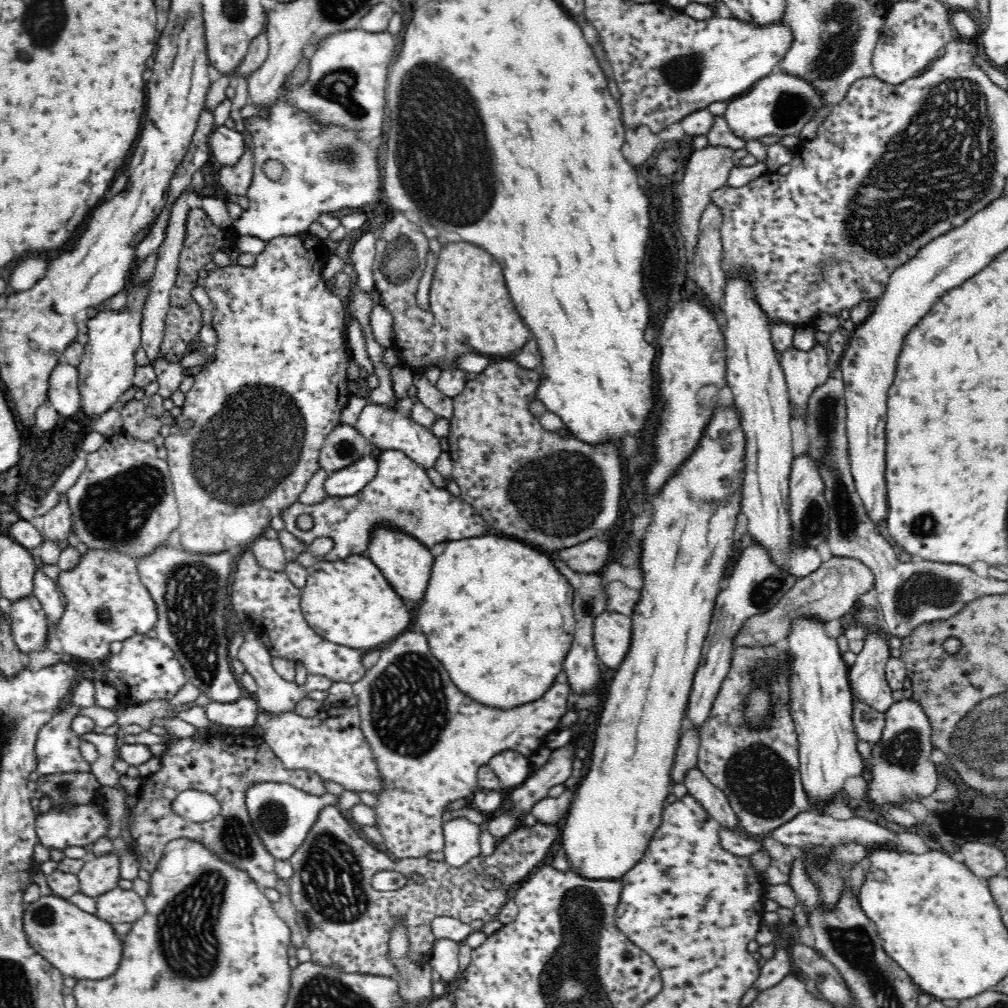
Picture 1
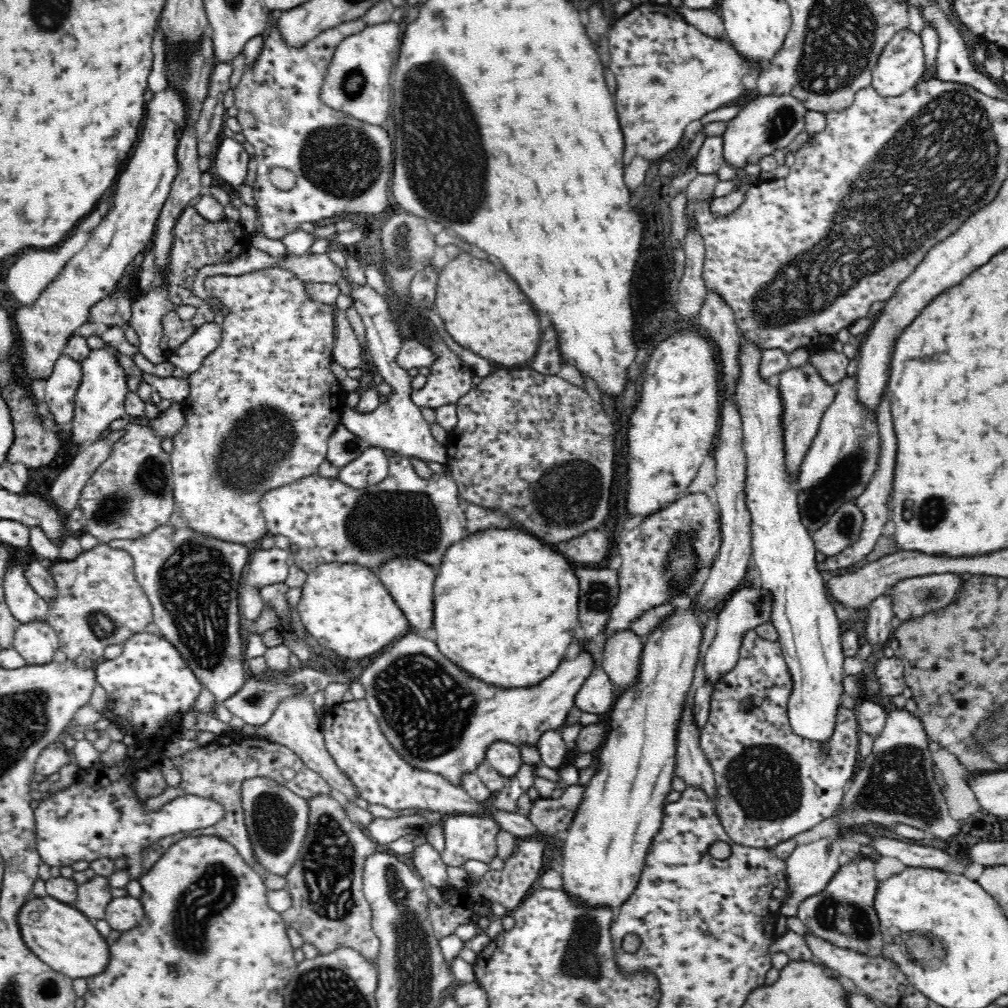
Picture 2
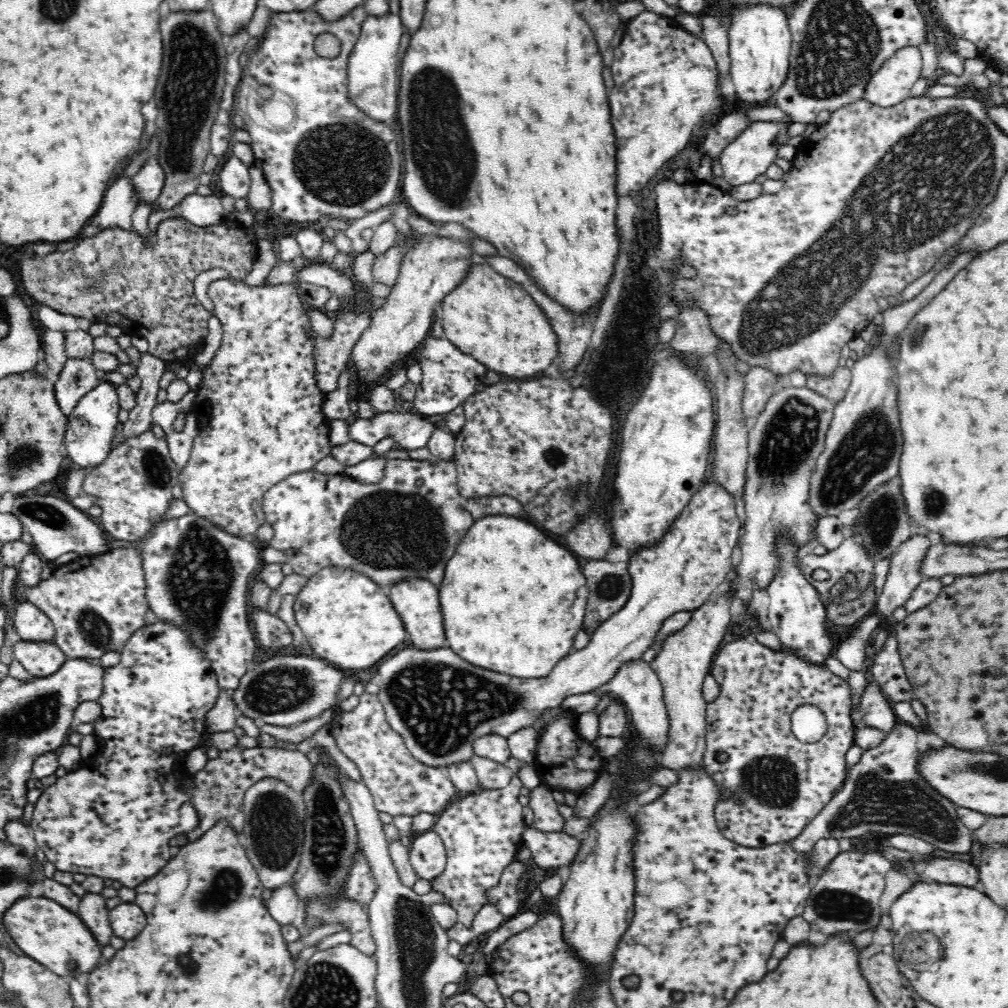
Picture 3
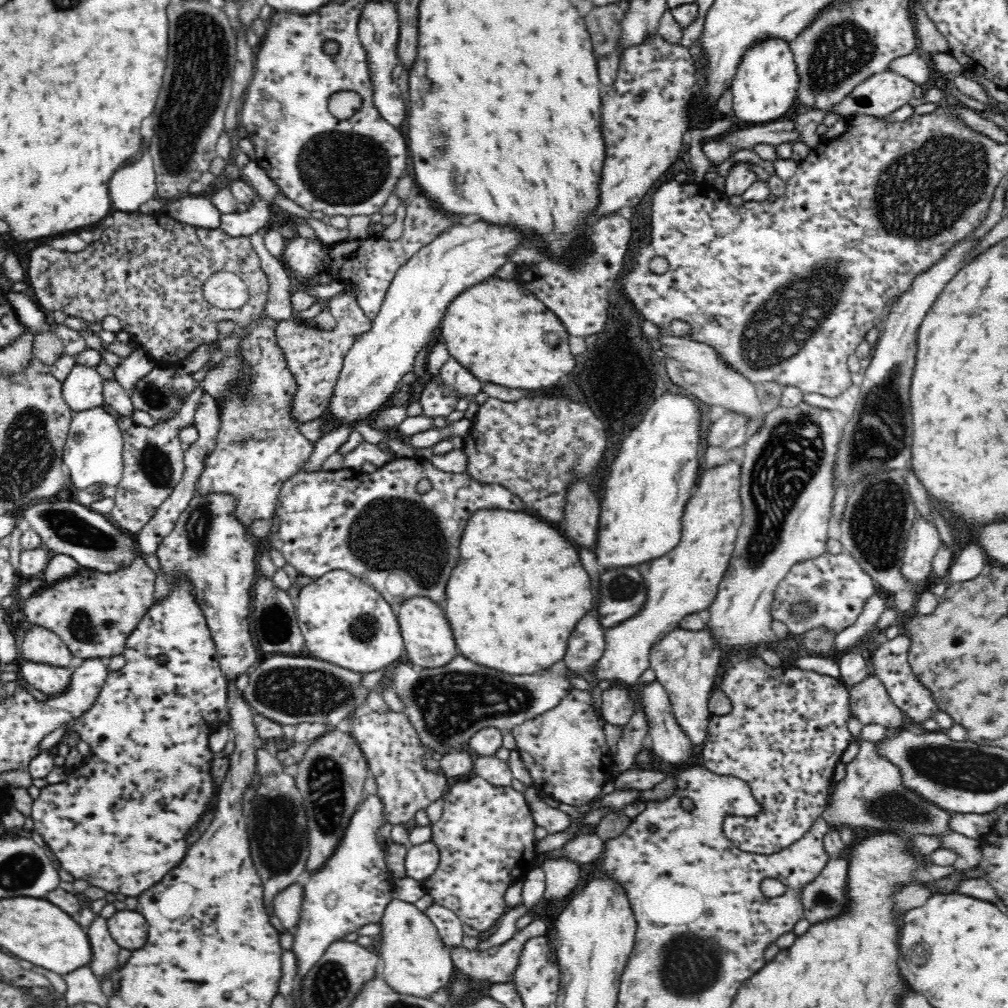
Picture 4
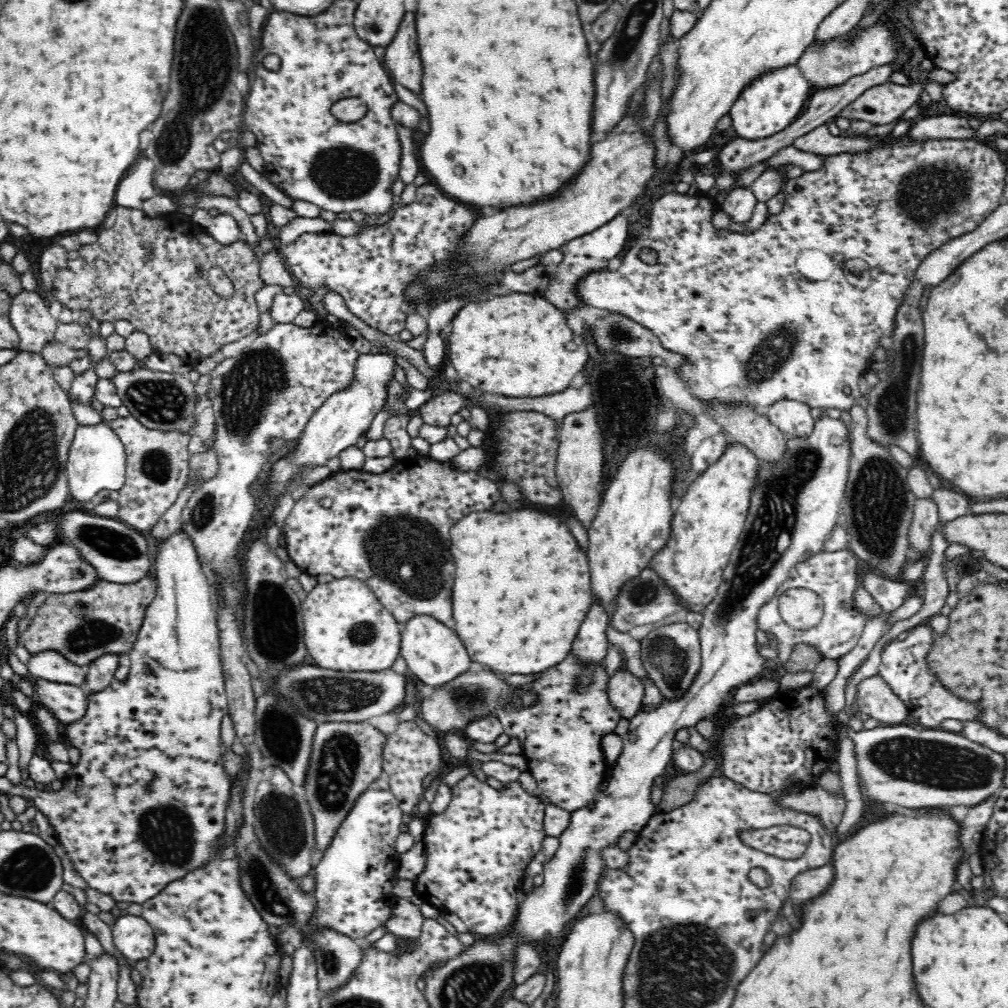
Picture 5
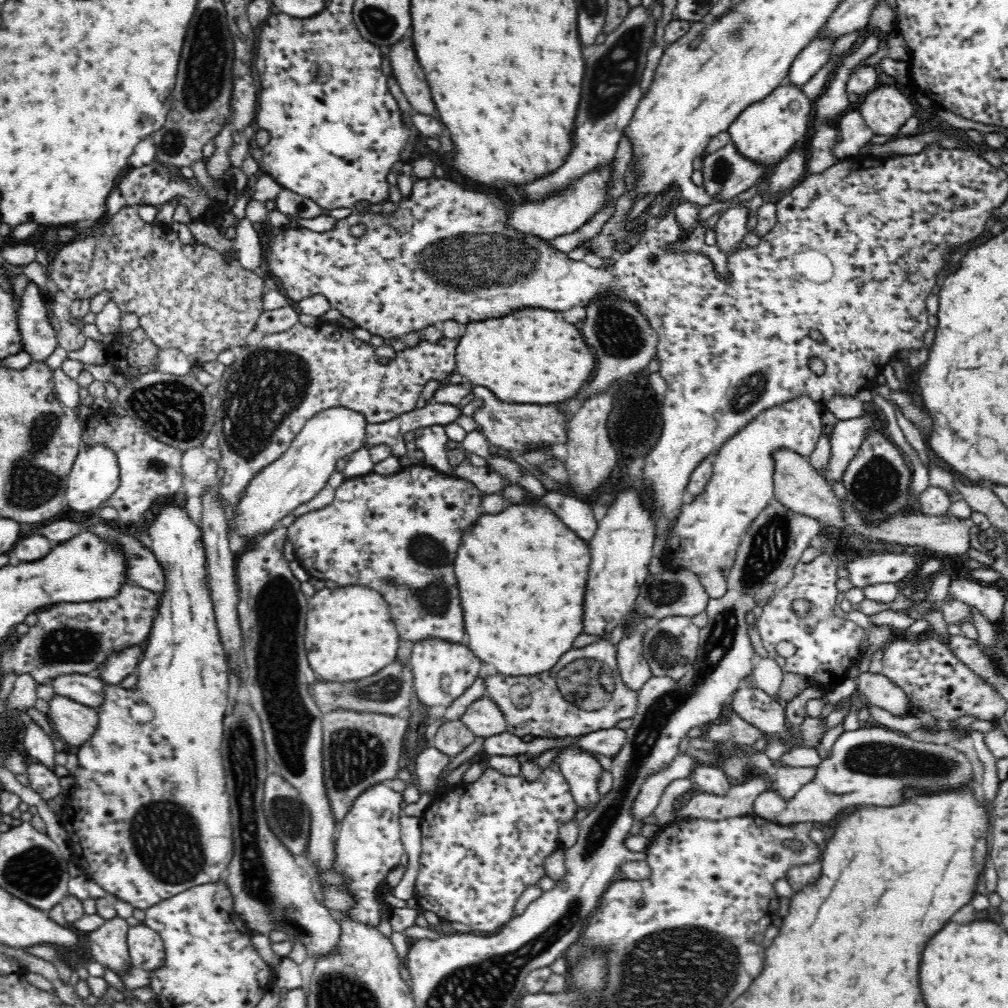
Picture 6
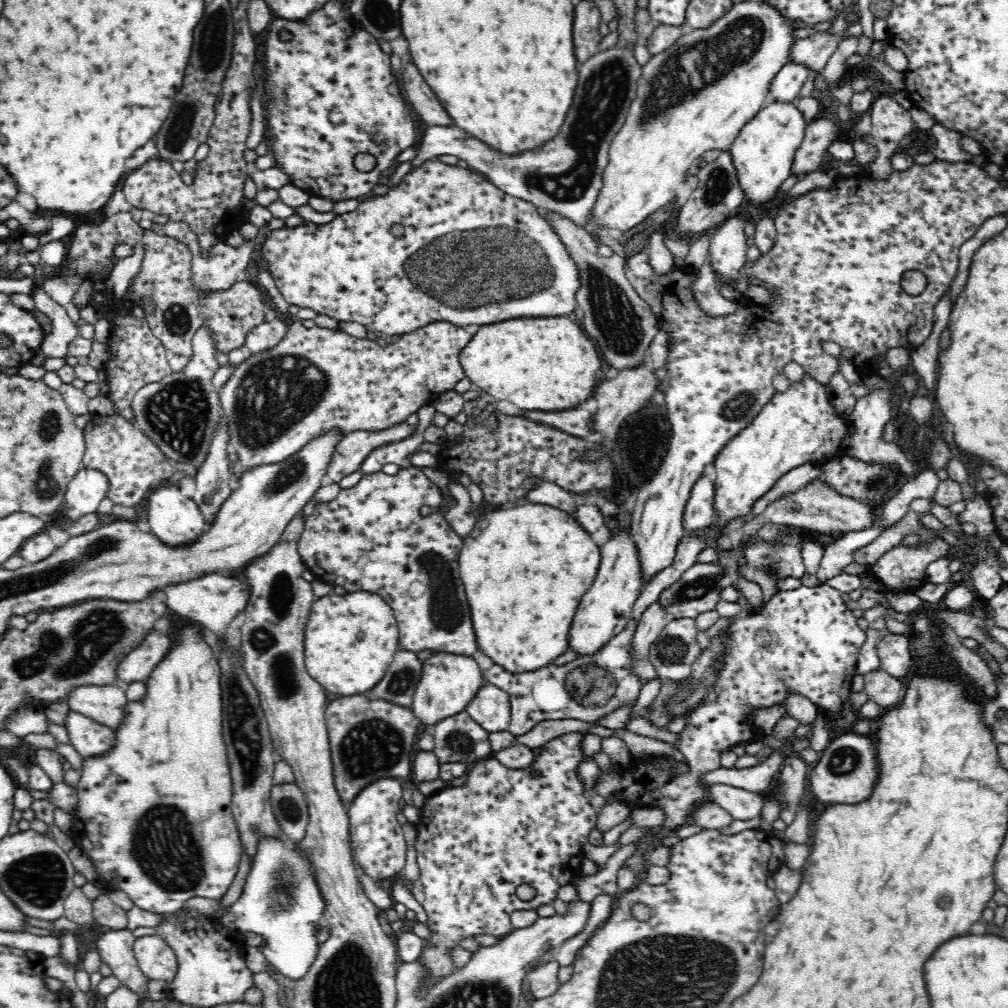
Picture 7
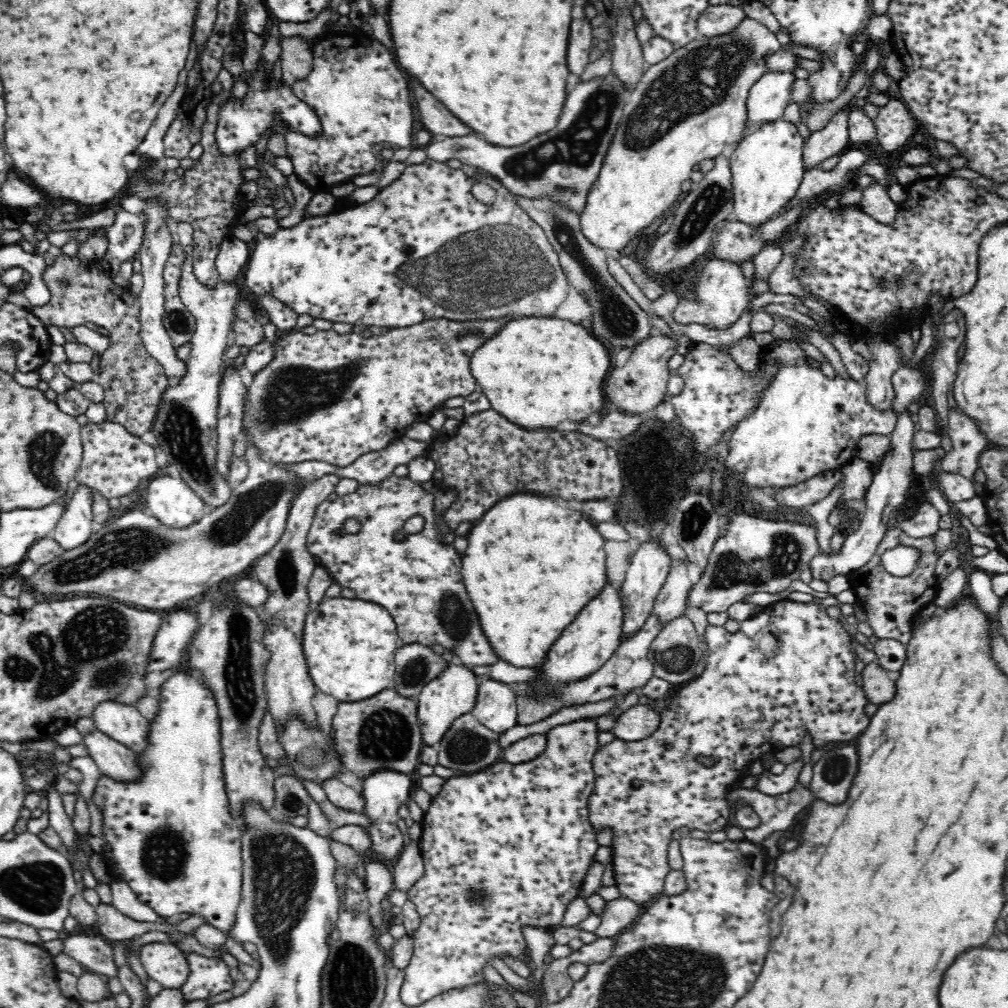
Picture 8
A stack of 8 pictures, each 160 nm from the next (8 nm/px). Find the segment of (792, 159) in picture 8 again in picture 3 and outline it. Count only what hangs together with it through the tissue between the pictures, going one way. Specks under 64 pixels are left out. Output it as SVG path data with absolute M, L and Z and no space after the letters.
M756 5L746 7L733 16L729 31L730 75L735 96L739 102L752 105L773 103L773 96L788 80L792 31L788 13L770 7Z

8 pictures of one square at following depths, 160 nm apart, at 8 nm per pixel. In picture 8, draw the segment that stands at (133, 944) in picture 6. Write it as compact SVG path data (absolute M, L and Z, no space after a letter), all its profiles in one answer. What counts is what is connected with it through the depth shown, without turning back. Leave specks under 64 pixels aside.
M174 943L145 944L141 948L139 960L147 976L160 982L162 988L181 989L190 974L185 953Z

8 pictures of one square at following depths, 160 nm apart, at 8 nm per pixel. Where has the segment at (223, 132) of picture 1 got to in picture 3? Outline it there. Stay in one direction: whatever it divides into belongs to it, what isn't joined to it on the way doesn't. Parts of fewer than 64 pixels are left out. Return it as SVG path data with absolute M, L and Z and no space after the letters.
M235 155L227 159L220 170L220 187L222 194L232 198L247 198L251 187L248 166L244 165Z

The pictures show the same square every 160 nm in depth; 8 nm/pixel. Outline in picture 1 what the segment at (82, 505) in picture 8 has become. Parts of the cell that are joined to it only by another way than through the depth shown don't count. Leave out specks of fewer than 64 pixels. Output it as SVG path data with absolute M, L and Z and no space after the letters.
M144 284L142 290L136 286L130 288L126 308L119 312L103 311L87 322L85 332L89 335L88 343L80 364L78 364L78 382L80 393L80 408L83 416L93 423L111 409L120 397L133 384L136 364L136 350L141 348L141 321L143 305L149 294L149 284Z

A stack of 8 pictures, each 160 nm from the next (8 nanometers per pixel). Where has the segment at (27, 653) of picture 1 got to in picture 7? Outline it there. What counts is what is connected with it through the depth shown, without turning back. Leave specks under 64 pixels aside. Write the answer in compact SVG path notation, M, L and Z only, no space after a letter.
M70 710L65 727L70 736L71 745L84 757L99 757L115 747L116 733L84 716Z

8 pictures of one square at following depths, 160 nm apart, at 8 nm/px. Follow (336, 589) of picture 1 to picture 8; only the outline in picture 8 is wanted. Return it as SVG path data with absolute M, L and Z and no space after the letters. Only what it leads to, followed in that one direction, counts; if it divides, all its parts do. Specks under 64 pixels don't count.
M324 598L305 618L302 648L308 674L316 687L339 703L366 700L388 688L395 675L398 644L392 615L374 601Z

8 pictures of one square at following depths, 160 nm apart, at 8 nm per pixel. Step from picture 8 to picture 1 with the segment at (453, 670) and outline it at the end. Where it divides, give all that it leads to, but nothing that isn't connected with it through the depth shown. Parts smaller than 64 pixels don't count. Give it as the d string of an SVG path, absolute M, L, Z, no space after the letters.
M380 527L371 534L366 556L380 569L382 575L386 577L386 581L404 602L412 604L421 602L431 577L434 562L430 549L402 531L392 531L388 527Z

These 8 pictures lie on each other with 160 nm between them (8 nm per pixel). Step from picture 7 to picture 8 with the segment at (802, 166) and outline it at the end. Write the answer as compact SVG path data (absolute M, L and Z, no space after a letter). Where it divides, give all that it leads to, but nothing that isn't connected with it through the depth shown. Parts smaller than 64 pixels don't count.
M852 104L836 112L826 127L812 133L803 146L803 159L806 168L817 167L830 156L845 151L845 142L849 136L849 114Z

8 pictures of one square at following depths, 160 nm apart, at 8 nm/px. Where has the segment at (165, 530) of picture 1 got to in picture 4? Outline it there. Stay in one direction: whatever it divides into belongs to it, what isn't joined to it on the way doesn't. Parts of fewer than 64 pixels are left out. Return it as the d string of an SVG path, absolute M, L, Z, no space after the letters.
M196 381L194 389L178 415L170 422L156 423L152 428L133 424L123 431L123 477L117 484L115 506L108 519L128 535L135 536L150 522L157 508L172 494L182 480L185 446L178 435L183 429L195 426L195 413L207 390Z

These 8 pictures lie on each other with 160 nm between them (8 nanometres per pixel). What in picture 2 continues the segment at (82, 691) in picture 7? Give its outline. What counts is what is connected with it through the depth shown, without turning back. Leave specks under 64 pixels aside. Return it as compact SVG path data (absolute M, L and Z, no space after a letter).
M13 558L8 572L3 576L5 601L12 616L19 624L46 621L49 603L26 582L25 568L20 560Z

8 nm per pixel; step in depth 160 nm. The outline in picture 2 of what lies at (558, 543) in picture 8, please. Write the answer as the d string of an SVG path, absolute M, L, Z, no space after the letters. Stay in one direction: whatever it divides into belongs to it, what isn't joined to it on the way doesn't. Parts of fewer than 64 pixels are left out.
M492 528L492 530L478 530L474 536L470 535L466 540L457 542L454 546L450 546L442 558L442 564L438 568L438 576L435 576L433 588L434 596L434 630L438 634L438 648L440 652L450 658L454 664L458 664L462 670L466 670L470 676L494 684L494 686L504 686L504 688L522 688L524 686L534 686L540 680L544 680L548 675L552 674L558 666L558 662L564 656L566 646L573 640L574 630L570 632L570 626L576 626L578 614L578 578L572 572L570 562L558 554L556 550L548 548L546 544L542 544L536 536L532 534L522 534L522 530L502 530L502 528Z

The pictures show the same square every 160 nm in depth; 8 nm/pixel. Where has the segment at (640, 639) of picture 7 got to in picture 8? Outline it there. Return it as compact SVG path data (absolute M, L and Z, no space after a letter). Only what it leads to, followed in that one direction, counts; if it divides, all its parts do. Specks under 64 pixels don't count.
M683 560L670 561L667 577L654 601L653 614L666 624L684 616L689 606L687 598L693 584L688 577L687 566L688 562Z

